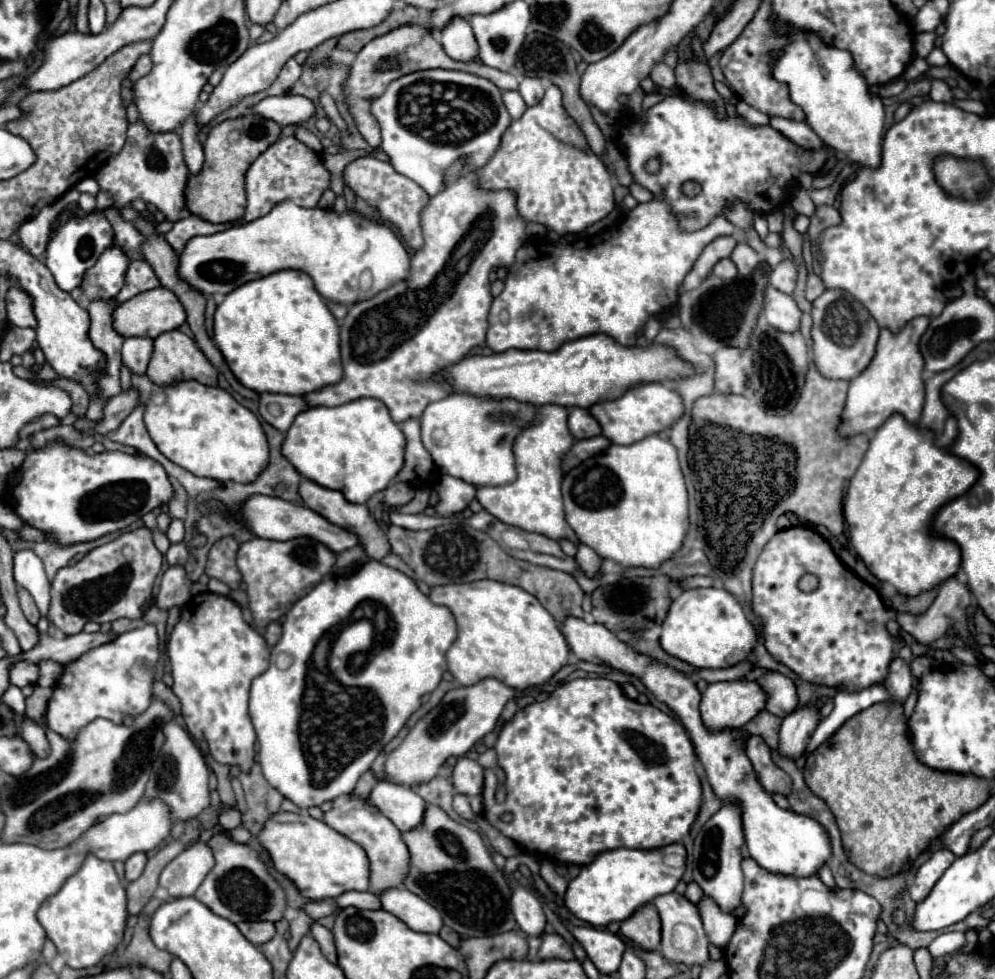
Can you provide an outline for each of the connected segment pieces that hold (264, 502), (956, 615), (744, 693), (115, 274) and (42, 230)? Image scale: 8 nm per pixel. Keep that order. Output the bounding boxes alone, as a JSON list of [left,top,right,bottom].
[[242,497,358,553],[896,577,976,643],[700,679,766,729],[80,245,130,301],[20,188,80,259]]

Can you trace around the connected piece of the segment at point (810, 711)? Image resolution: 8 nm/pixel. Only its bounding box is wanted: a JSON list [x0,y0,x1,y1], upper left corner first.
[778,703,820,759]

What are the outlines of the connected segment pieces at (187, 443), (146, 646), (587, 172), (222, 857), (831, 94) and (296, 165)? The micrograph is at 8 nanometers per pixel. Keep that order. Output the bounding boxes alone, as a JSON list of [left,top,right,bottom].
[[144,381,270,481],[48,623,158,739],[480,85,614,235],[194,833,286,923],[774,29,884,167],[244,137,330,221]]

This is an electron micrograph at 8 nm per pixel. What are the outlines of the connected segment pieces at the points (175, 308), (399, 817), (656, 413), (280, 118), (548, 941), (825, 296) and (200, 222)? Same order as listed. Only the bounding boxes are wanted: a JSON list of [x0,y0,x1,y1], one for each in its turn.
[[114,287,186,337],[370,779,428,833],[590,383,684,445],[254,95,316,125],[540,935,574,959],[812,289,880,381],[166,215,234,253]]

